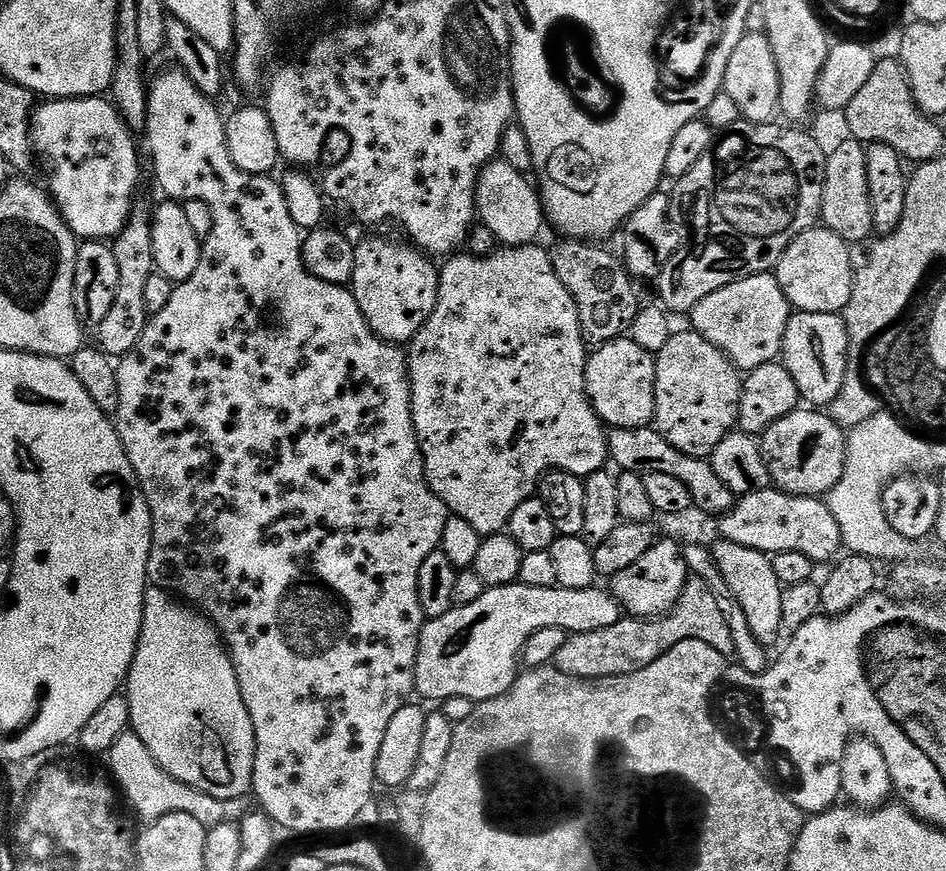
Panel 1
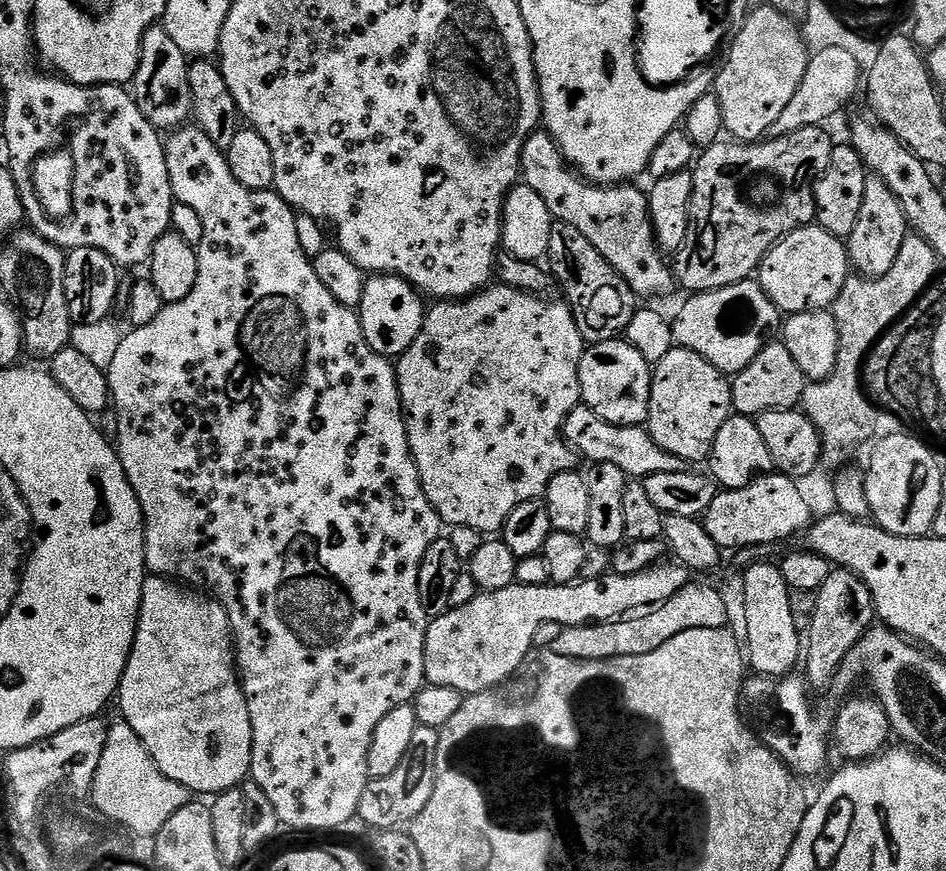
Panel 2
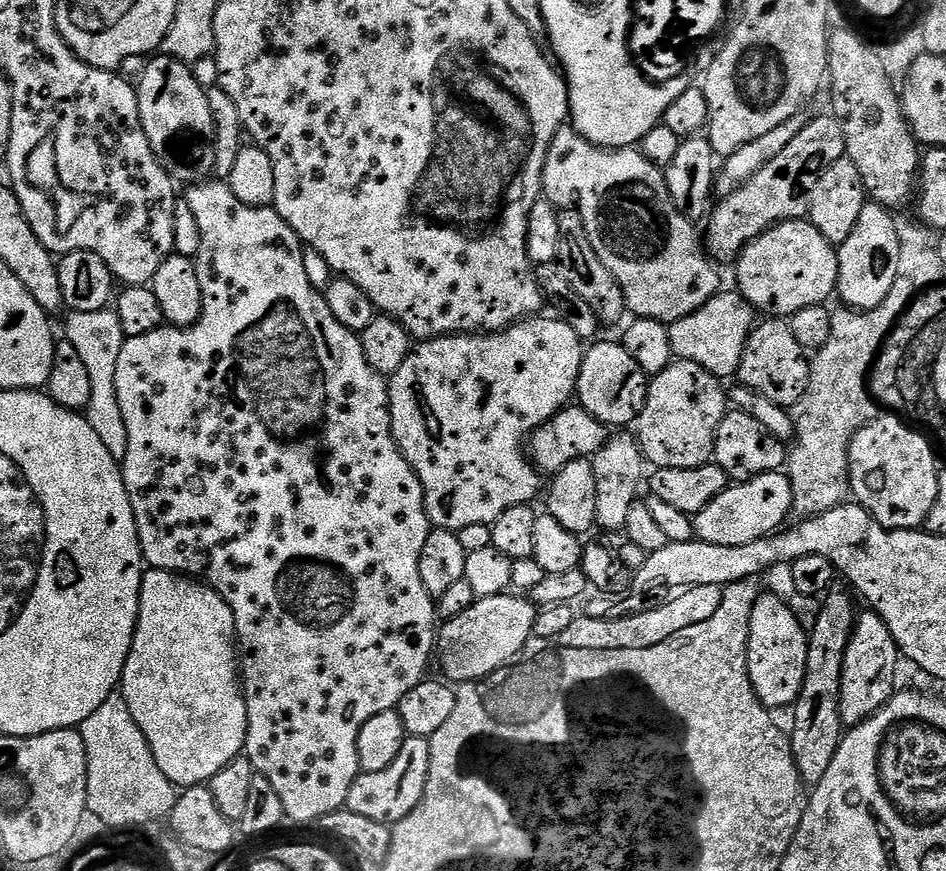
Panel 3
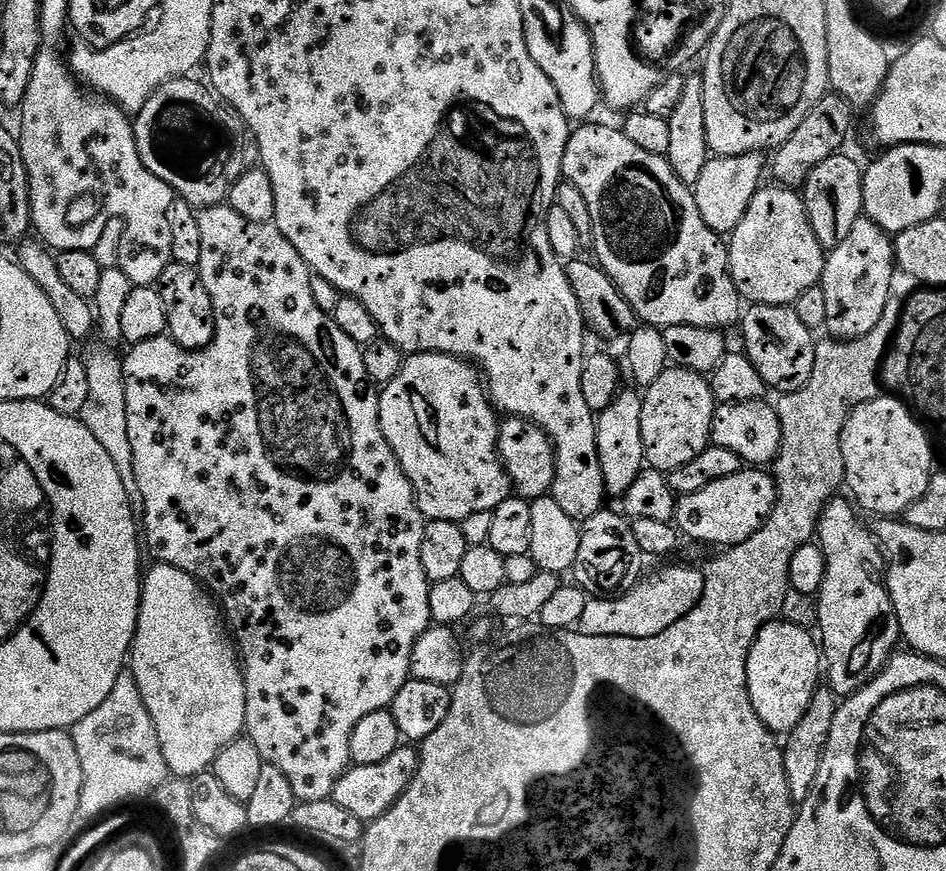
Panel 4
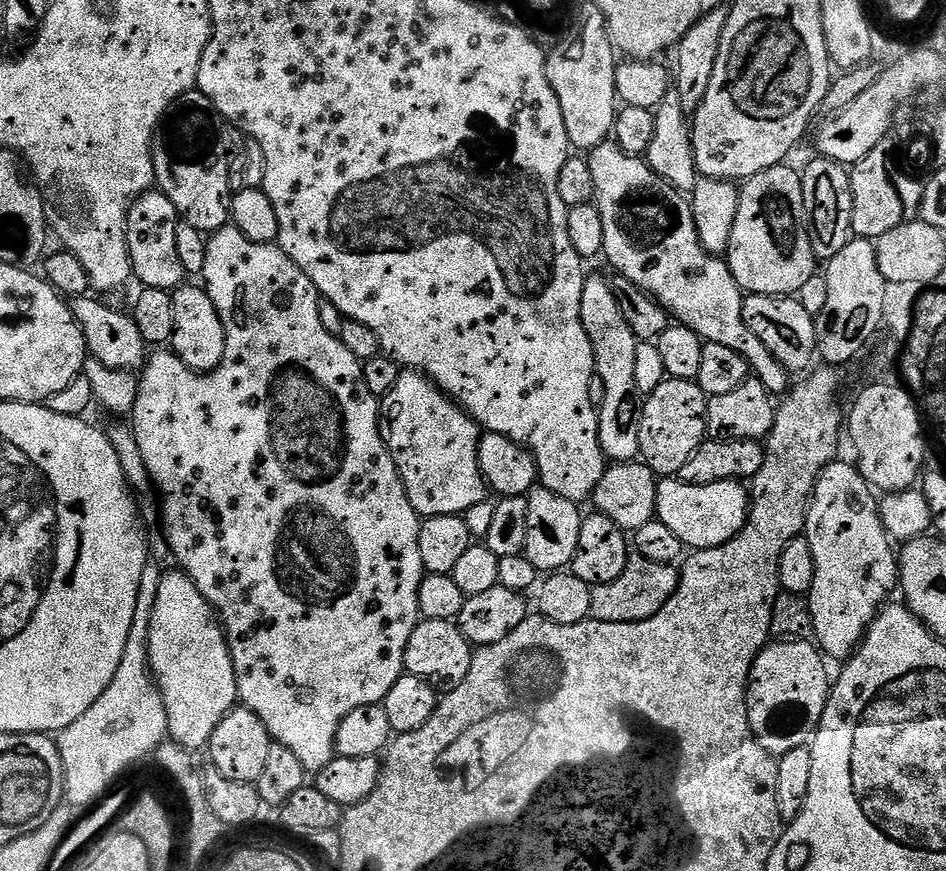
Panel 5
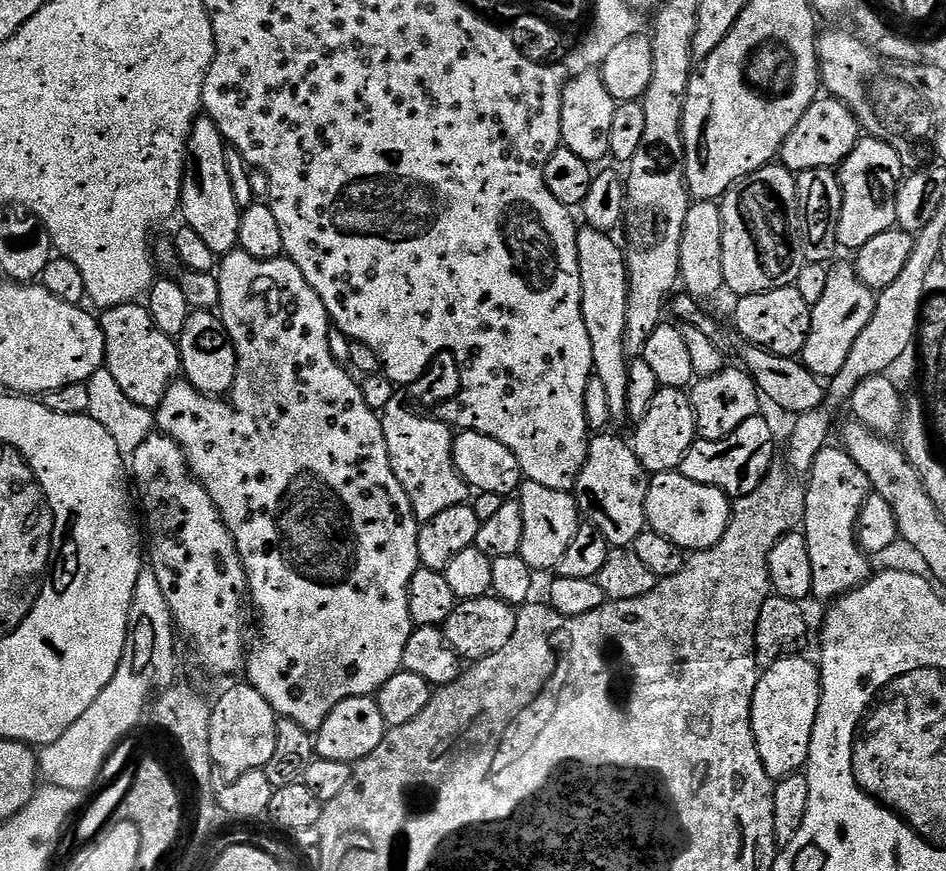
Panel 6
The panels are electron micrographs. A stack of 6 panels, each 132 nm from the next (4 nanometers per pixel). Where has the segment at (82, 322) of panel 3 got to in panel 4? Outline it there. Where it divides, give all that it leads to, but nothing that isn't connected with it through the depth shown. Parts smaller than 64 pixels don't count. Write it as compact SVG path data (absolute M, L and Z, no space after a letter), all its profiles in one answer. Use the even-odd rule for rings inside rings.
M96 348L89 356L83 357L86 366L86 378L90 381L90 395L86 398L86 406L82 406L79 420L86 430L98 438L102 450L110 454L114 467L118 469L118 478L122 478L122 486L126 486L126 494L130 498L130 510L137 518L143 517L144 503L142 490L138 490L138 482L134 478L134 450L130 446L130 426L126 426L126 386L124 385L124 362L108 348Z

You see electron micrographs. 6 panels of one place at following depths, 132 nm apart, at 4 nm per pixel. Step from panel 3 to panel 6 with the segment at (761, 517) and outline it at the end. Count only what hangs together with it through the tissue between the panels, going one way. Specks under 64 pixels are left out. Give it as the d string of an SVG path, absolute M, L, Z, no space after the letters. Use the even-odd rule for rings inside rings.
M679 470L657 472L648 482L644 518L651 531L670 538L681 550L707 550L724 537L732 518L732 505L733 501L722 490L690 482Z

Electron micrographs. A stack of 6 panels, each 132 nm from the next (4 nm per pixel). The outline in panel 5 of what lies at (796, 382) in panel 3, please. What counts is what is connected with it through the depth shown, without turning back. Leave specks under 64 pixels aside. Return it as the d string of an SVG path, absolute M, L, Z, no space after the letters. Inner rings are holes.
M745 295L742 306L742 318L750 330L754 330L754 338L774 354L774 358L787 368L789 373L800 372L812 356L817 355L816 350L816 321L800 304L799 299L790 296L753 296Z

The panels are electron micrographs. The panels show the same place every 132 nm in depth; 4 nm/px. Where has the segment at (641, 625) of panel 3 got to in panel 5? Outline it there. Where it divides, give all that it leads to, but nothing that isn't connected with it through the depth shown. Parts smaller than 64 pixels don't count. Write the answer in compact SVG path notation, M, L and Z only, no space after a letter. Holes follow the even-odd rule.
M629 555L622 578L614 578L609 584L598 584L590 594L590 617L598 622L642 622L662 606L676 592L678 572L671 564L651 564L646 558Z

